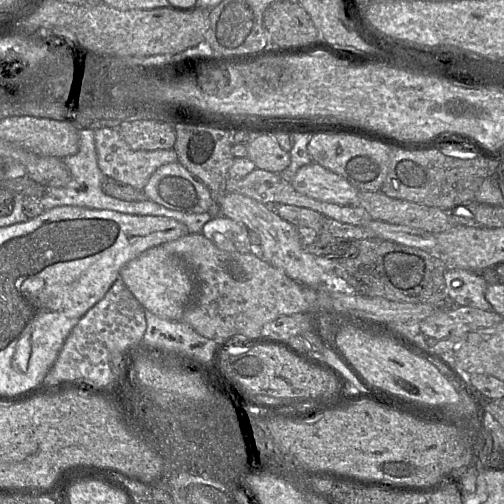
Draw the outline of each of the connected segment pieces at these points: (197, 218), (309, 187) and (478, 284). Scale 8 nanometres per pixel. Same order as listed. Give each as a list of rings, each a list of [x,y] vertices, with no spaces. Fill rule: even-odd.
[[[79,131],[79,150],[76,154],[63,158],[63,162],[68,167],[71,180],[64,187],[45,188],[44,194],[40,198],[40,203],[44,210],[49,210],[58,206],[79,206],[83,208],[96,210],[112,210],[119,213],[137,215],[137,216],[161,216],[175,219],[188,228],[188,232],[201,233],[203,226],[211,220],[208,211],[203,213],[187,213],[168,209],[151,200],[144,201],[123,201],[106,195],[102,191],[102,182],[104,174],[101,172],[97,163],[97,154],[95,148],[95,133],[97,131]]]
[[[315,162],[299,168],[291,184],[296,191],[319,201],[357,205],[359,191],[342,176]]]
[[[448,267],[444,273],[447,293],[453,303],[491,311],[492,306],[485,298],[487,281],[480,272],[457,267]]]

